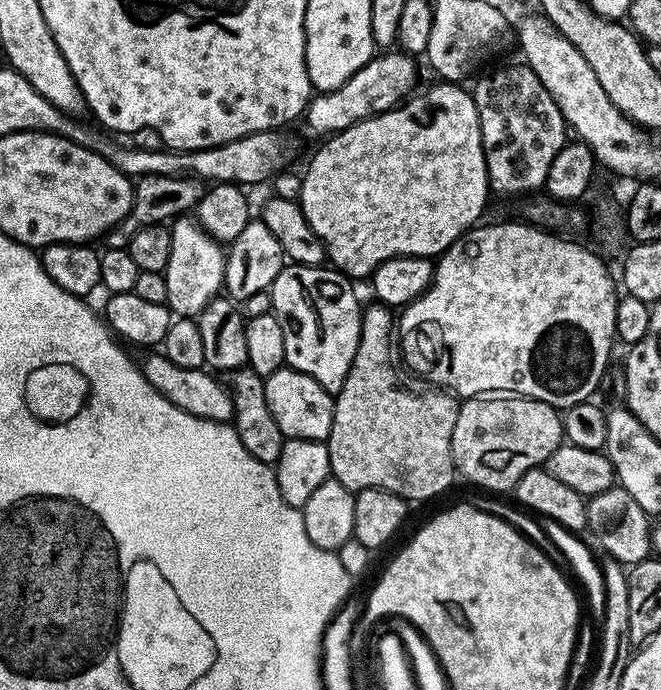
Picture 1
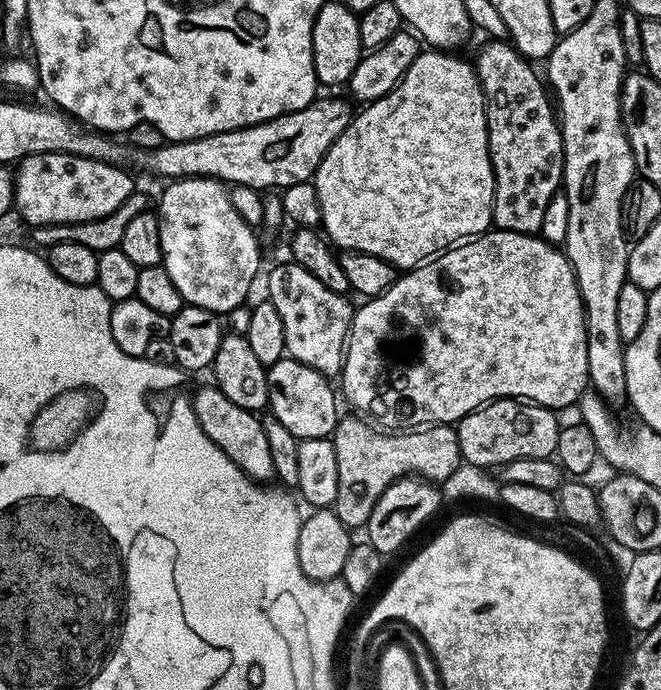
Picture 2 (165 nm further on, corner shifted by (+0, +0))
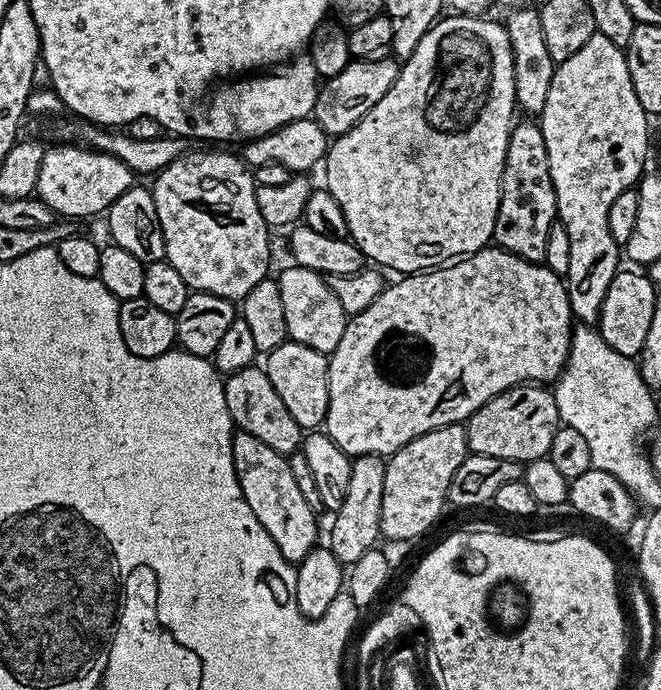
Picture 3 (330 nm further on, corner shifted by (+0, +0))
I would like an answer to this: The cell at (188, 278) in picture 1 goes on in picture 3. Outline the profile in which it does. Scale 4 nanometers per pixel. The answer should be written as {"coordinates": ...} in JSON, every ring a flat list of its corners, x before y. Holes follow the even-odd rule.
{"coordinates":[[188,150,177,160,170,162,170,166,166,166,161,172,155,173,154,180,156,180,156,184,151,185,152,197,154,198,154,206,158,210,158,222,162,226,164,254,168,264,174,266,174,270,178,270,178,274,182,274,182,278,191,291,218,294,233,302,243,301,244,296,250,294,250,290,254,290,254,286,258,286,258,282,262,282,269,275,268,262,273,259,270,229,268,223,262,218,262,214,258,214,257,183,253,179,249,165,245,164,239,155,231,156,228,152,192,152,192,150]]}

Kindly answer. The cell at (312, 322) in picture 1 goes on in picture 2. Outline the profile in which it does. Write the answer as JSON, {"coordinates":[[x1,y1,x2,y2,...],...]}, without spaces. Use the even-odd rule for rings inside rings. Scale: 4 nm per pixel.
{"coordinates":[[277,263,268,276,267,299,278,310,282,326,286,329,285,353,291,359,318,370,329,378,339,377,344,369,344,350,348,343,348,331,352,325,354,304,347,295,322,286,314,274,301,264]]}

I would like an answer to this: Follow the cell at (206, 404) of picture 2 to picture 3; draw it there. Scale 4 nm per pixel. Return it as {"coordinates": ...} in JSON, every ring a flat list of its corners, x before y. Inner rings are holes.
{"coordinates":[[236,430,232,434,232,461,238,478,238,486,246,498,246,506,254,510,254,518,262,522,266,534,274,538,274,546,292,565,299,564,310,550,317,547,316,520,318,514,310,508,304,495,294,482,293,471,288,465,288,457,278,454,266,442,254,438,254,434]]}

